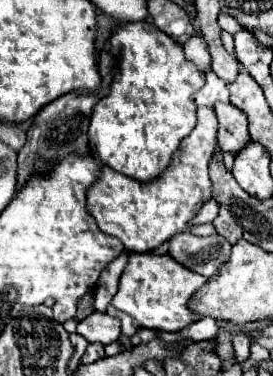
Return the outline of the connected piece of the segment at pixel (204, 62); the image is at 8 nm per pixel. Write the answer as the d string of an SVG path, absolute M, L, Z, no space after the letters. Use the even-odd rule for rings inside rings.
M193 35L185 45L185 55L189 61L193 61L201 73L205 73L209 67L211 67L211 57L209 57L209 51L207 51L207 43L201 35Z

